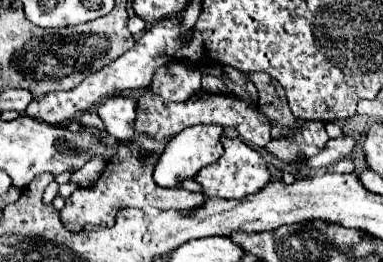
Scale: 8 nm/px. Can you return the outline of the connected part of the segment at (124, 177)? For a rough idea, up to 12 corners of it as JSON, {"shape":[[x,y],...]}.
{"shape":[[168,141],[122,145],[64,205],[68,231],[112,227],[126,207],[192,211],[202,193],[154,183]]}

